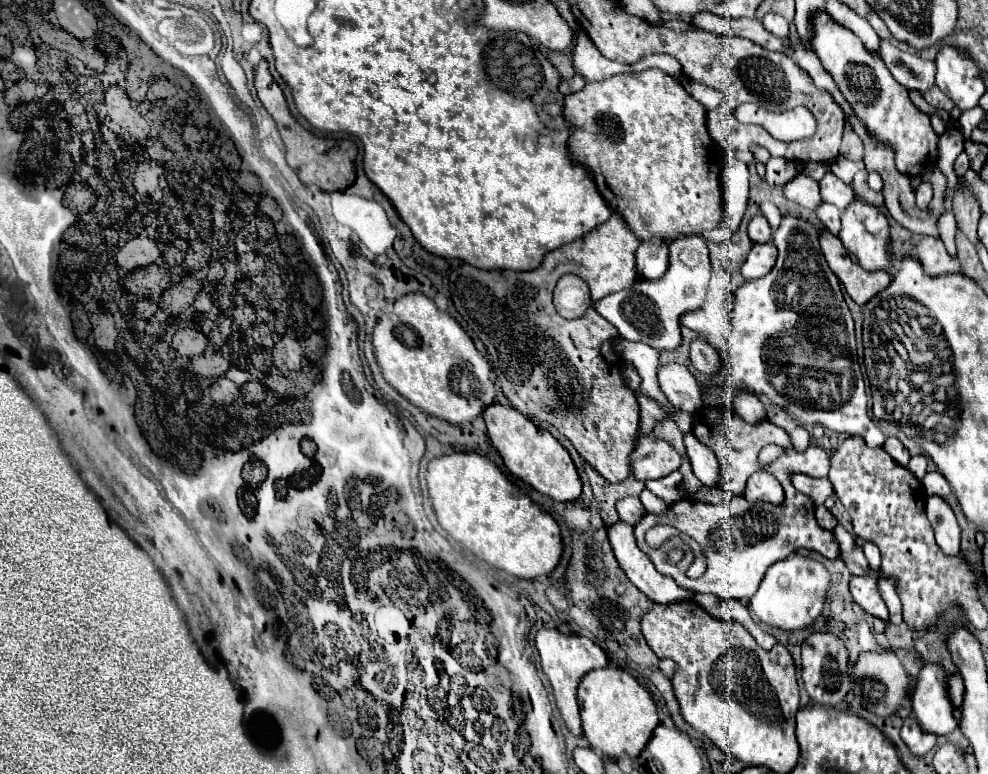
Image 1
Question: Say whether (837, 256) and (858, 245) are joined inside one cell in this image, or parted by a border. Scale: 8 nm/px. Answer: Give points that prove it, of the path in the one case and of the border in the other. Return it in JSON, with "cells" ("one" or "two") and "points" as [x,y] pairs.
{"cells":"two","points":[[839,236],[839,239],[842,241],[842,244],[844,244],[848,252]]}

